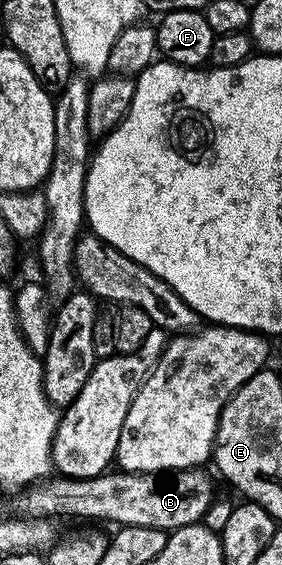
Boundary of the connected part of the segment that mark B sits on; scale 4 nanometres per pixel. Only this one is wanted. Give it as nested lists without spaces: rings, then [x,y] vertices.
[[[187,468],[181,472],[167,474],[145,474],[143,472],[122,472],[109,470],[89,480],[70,480],[67,478],[45,479],[37,482],[27,490],[19,493],[16,500],[16,508],[21,517],[30,518],[57,518],[56,516],[85,516],[88,520],[109,520],[112,526],[150,526],[151,528],[163,528],[175,530],[203,521],[206,510],[212,505],[214,493],[212,493],[212,480],[200,468]]]

